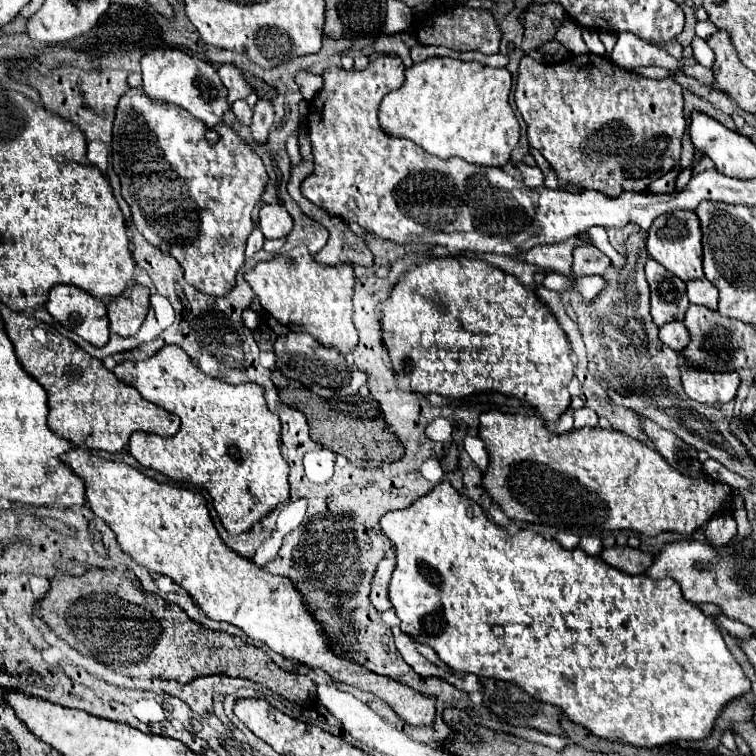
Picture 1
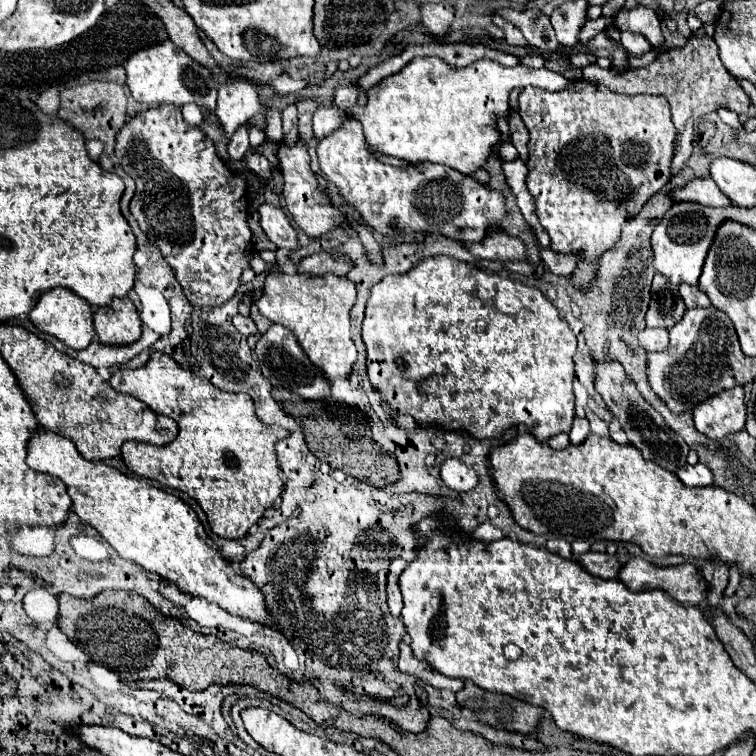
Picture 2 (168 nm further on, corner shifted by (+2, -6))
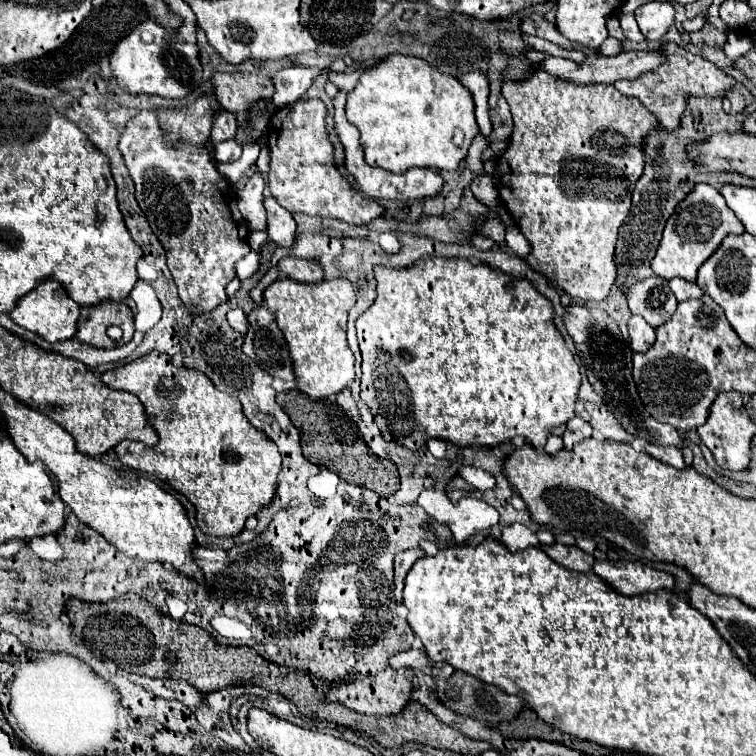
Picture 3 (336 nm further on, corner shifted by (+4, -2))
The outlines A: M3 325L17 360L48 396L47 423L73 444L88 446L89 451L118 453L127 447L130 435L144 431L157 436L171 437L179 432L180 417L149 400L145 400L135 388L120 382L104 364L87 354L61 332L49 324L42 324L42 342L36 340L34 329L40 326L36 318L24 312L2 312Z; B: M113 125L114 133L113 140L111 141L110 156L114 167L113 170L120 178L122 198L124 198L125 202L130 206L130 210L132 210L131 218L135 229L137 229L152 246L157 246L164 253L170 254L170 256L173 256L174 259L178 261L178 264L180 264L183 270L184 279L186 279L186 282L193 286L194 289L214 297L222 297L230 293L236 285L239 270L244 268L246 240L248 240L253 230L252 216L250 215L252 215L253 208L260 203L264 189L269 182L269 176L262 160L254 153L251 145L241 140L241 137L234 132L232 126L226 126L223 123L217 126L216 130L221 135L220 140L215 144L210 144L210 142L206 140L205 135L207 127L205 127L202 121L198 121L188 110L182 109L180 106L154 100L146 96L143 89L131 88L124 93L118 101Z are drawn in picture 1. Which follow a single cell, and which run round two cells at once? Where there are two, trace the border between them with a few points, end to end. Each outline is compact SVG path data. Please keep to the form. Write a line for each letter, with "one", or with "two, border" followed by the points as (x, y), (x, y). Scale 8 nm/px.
A: one
B: one

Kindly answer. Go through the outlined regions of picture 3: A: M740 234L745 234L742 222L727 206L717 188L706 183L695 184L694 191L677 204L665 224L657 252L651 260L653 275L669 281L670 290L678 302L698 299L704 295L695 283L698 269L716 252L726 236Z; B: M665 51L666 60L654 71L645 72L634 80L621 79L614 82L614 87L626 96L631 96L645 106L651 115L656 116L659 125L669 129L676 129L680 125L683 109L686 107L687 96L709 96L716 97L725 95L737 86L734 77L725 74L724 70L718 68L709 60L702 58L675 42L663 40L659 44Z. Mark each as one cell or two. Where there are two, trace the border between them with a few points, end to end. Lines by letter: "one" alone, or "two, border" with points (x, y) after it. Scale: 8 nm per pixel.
A: two, border (668, 280), (677, 276), (694, 282)
B: one

